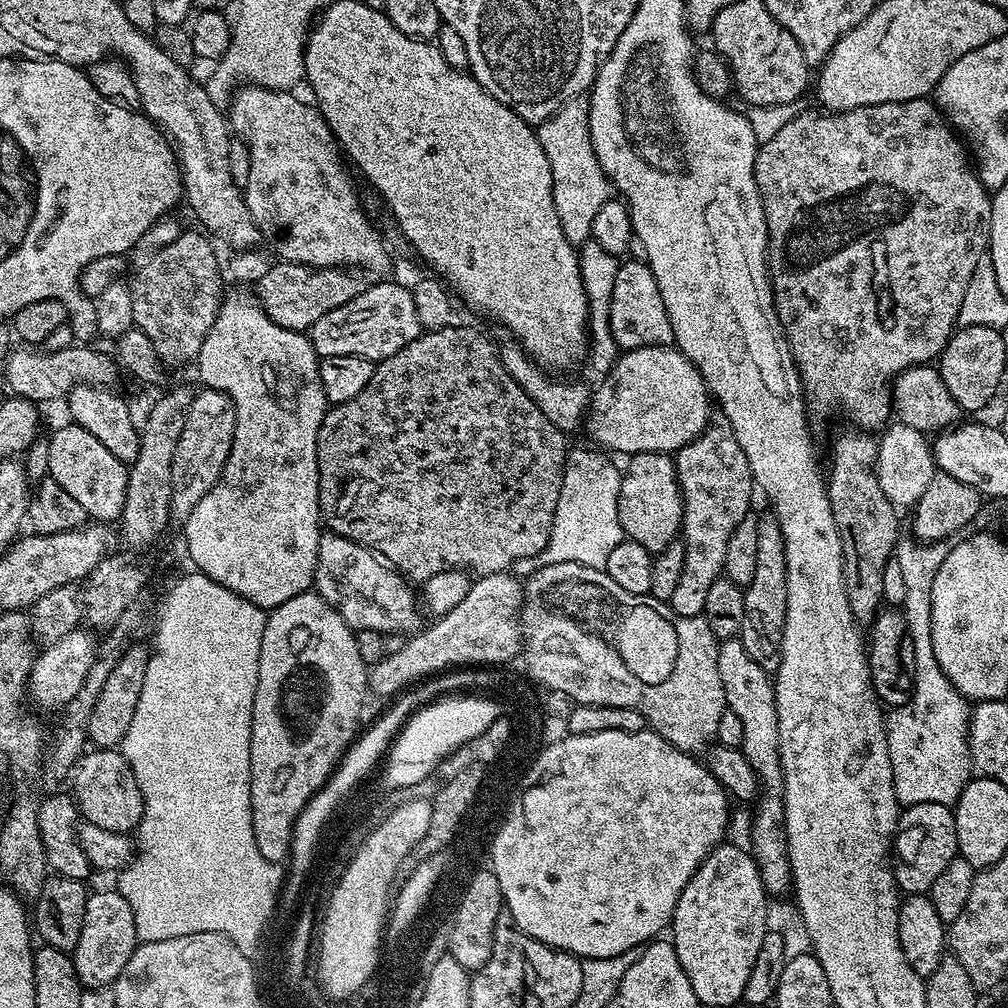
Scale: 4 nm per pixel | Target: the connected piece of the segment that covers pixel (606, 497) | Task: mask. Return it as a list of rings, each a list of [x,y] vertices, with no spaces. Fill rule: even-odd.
[[[621,469],[614,470],[570,470],[564,472],[566,478],[566,500],[558,502],[558,518],[552,523],[552,533],[544,547],[542,560],[544,564],[558,562],[578,562],[582,566],[603,569],[610,550],[625,539],[620,525],[618,506],[620,505]]]

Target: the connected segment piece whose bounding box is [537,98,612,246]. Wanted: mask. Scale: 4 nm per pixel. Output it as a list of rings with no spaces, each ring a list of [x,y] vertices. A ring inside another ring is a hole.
[[[581,99],[564,104],[551,118],[537,129],[540,145],[550,162],[551,186],[555,210],[562,222],[563,233],[574,246],[585,243],[590,237],[593,220],[612,196],[611,180],[601,168],[590,142],[588,105]]]

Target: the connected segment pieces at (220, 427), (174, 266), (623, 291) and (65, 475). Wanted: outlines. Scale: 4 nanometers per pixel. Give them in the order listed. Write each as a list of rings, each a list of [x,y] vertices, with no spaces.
[[[201,387],[192,397],[192,405],[186,414],[186,426],[182,426],[182,438],[178,438],[178,450],[174,450],[172,467],[171,519],[183,522],[206,498],[206,494],[218,482],[234,438],[236,407],[231,398],[213,388]]]
[[[181,231],[170,246],[162,246],[162,250],[147,257],[136,277],[130,280],[132,323],[150,338],[158,358],[166,366],[191,365],[195,361],[220,309],[222,260],[212,249],[213,241],[203,231],[195,231]]]
[[[628,258],[614,278],[614,298],[610,298],[610,330],[617,349],[631,350],[650,346],[668,346],[673,343],[670,318],[658,290],[658,282],[643,259]]]
[[[71,422],[65,423],[65,425],[65,428],[58,429],[54,434],[51,433],[49,439],[48,476],[56,480],[58,486],[62,486],[62,490],[67,490],[75,498],[82,505],[82,510],[86,510],[86,514],[93,521],[119,521],[120,512],[124,509],[126,502],[128,468],[121,460],[114,458],[114,454],[110,454],[110,450],[106,450],[106,446],[102,446],[102,442],[98,442],[98,438],[94,438],[94,434],[86,434],[86,430],[82,430]]]

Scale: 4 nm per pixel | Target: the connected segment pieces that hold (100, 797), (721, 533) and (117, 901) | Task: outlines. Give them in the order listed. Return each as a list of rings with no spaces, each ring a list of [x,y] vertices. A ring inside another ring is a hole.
[[[115,748],[85,751],[75,765],[71,780],[71,795],[85,821],[97,824],[103,830],[125,834],[131,833],[139,824],[144,813],[144,799],[123,751]]]
[[[726,422],[709,423],[698,438],[694,438],[686,446],[682,446],[674,454],[676,461],[676,477],[680,483],[680,497],[684,499],[684,523],[682,525],[682,543],[686,550],[686,562],[682,579],[674,590],[674,598],[670,602],[673,610],[680,616],[699,616],[706,606],[706,594],[714,582],[721,579],[726,562],[726,542],[730,542],[730,534],[749,515],[754,493],[754,481],[750,462],[746,462],[746,454],[742,454],[742,446],[738,446],[738,438],[734,438],[731,426]]]
[[[119,890],[93,891],[86,902],[86,914],[82,918],[82,935],[78,938],[78,946],[70,953],[81,985],[89,989],[107,988],[115,984],[126,962],[130,962],[130,954],[134,954],[137,943],[134,910],[130,902],[126,902]]]

